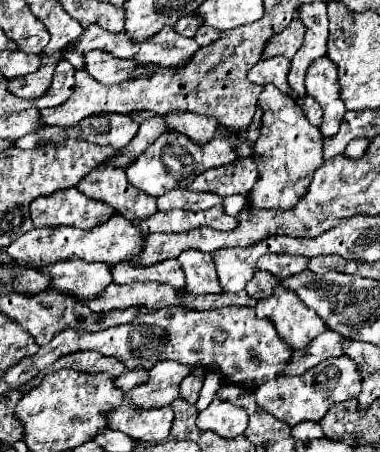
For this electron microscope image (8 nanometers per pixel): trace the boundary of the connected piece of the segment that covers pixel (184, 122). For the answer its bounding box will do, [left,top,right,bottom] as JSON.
[165,112,219,144]

